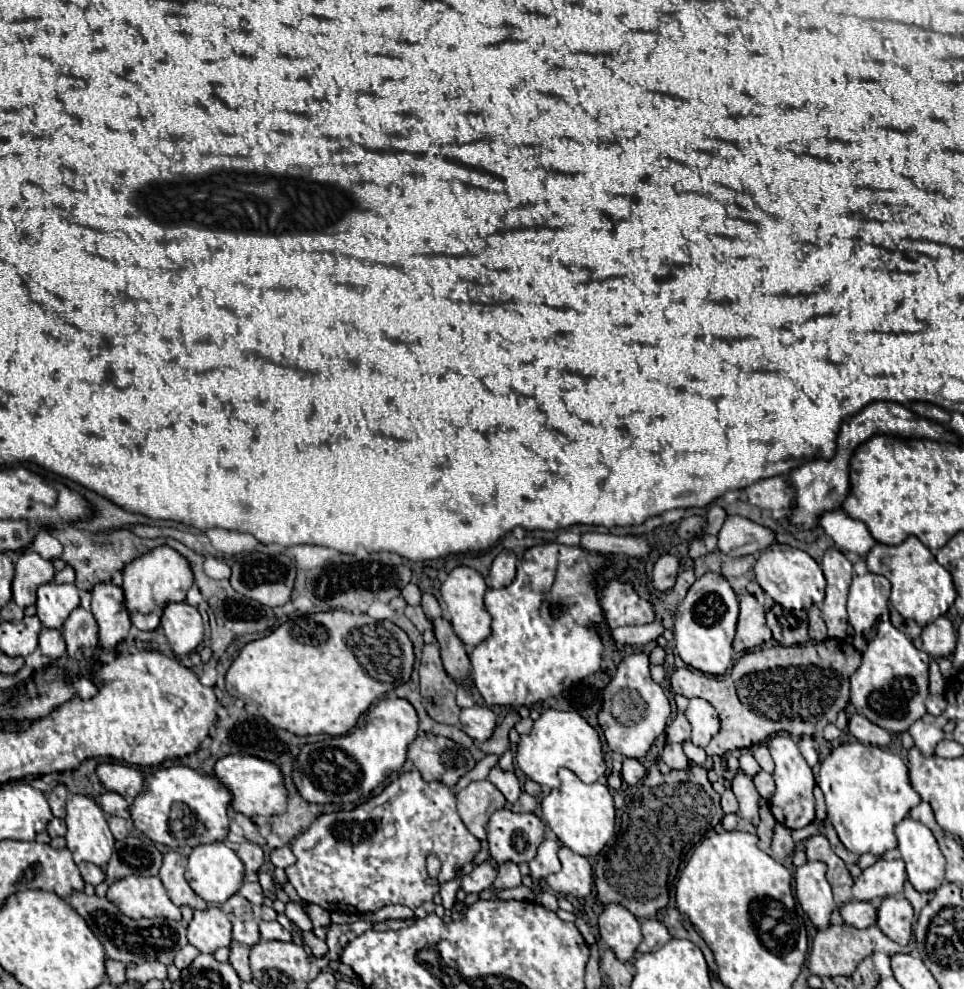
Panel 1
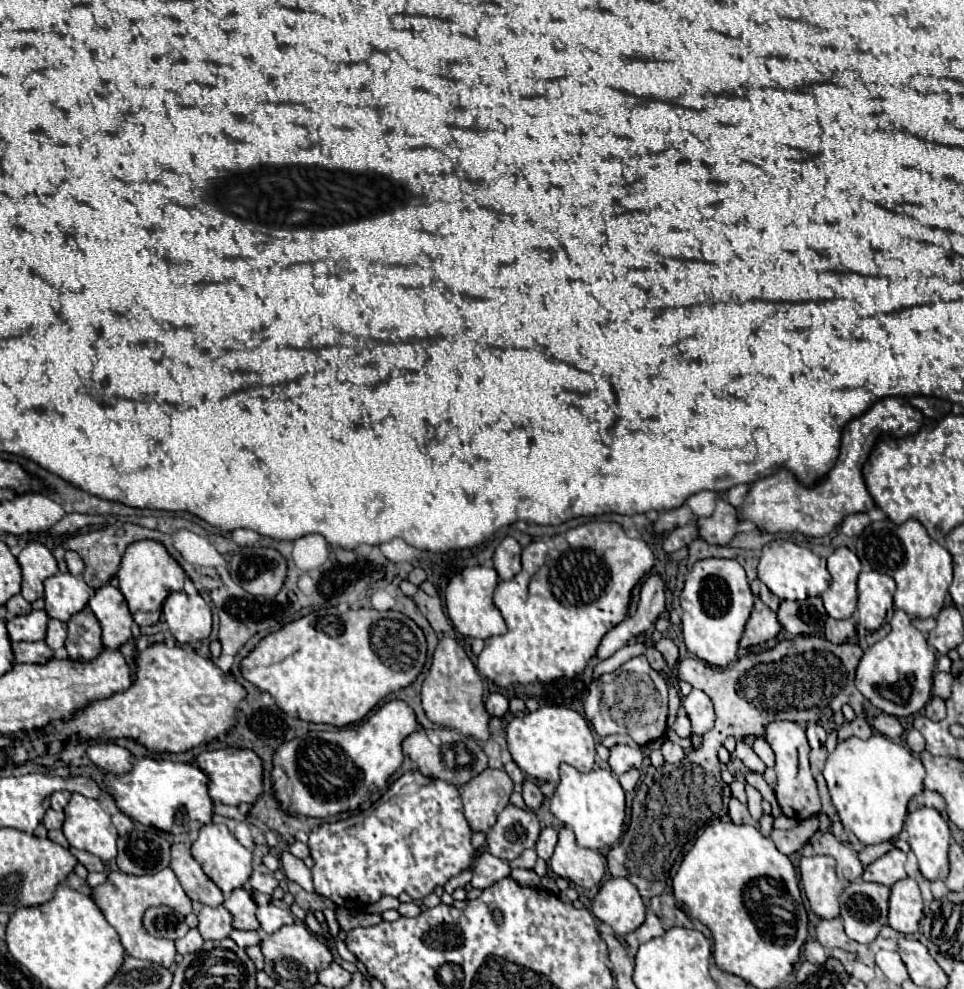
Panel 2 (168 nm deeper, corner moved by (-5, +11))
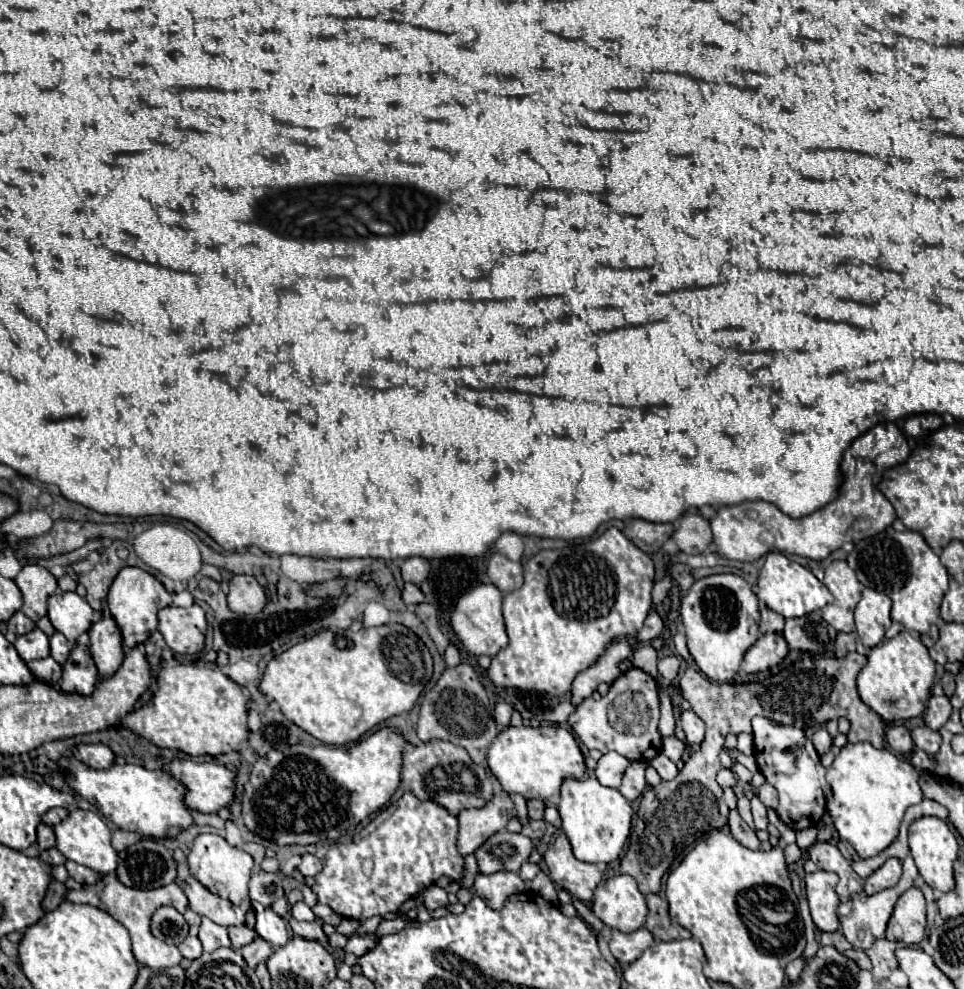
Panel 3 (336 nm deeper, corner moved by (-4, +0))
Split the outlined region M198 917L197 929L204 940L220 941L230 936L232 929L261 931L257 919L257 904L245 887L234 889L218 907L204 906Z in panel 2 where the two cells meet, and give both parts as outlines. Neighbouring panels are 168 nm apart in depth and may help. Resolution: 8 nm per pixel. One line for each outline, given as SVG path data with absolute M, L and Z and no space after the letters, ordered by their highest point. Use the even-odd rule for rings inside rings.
M245 887L234 889L225 898L223 907L232 914L232 928L245 931L261 931L257 919L257 904L252 893Z
M223 905L204 906L197 917L199 921L197 929L204 940L220 941L230 936L233 918Z

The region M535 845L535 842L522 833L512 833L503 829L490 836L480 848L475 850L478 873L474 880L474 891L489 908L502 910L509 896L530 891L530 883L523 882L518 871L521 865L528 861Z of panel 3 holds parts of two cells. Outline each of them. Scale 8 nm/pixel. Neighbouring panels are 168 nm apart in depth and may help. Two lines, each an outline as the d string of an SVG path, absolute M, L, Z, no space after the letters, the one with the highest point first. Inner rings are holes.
M500 830L475 850L478 873L493 874L503 870L518 873L521 865L528 861L535 845L522 833Z
M506 870L493 874L477 873L474 891L489 908L502 910L509 896L530 891L530 883L523 882L519 875L519 873Z

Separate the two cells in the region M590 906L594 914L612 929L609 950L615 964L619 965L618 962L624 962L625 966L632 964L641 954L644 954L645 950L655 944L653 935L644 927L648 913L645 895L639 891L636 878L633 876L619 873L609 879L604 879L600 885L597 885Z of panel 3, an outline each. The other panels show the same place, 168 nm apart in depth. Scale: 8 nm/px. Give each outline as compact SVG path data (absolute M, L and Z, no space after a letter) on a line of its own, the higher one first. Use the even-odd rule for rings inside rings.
M617 874L597 885L590 906L594 914L611 929L628 933L644 927L648 906L636 878Z
M645 927L628 933L612 929L609 950L611 955L613 955L615 964L619 965L618 962L624 962L623 965L627 966L637 960L655 942L653 935Z

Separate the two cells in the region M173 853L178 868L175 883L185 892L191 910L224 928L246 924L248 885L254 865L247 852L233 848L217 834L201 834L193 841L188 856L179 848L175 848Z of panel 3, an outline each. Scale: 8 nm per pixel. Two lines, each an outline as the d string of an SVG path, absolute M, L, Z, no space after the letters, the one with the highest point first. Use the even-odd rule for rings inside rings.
M201 834L193 841L186 859L191 876L213 895L236 905L249 902L248 885L254 860L247 852L233 848L225 838L217 834Z
M175 848L173 853L178 868L175 883L185 892L191 910L201 917L210 918L224 928L241 927L246 924L247 904L236 905L229 900L213 895L191 876L183 851Z

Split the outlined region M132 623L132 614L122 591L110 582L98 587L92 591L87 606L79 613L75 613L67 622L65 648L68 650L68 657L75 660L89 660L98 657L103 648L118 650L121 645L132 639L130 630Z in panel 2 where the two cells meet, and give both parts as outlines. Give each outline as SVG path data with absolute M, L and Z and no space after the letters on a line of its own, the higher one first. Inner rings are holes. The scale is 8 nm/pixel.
M108 582L93 590L87 606L102 626L103 648L118 650L121 645L132 639L130 630L133 625L132 614L126 598L118 587Z
M89 606L67 622L65 648L70 659L89 660L100 655L103 650L102 626Z

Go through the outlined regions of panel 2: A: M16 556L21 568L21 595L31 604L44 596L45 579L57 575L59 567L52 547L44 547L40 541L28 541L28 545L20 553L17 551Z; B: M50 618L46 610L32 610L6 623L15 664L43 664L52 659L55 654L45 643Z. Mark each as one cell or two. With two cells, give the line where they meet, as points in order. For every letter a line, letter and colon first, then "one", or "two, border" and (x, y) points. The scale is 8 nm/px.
A: one
B: two, border (44, 640), (19, 640), (11, 642)

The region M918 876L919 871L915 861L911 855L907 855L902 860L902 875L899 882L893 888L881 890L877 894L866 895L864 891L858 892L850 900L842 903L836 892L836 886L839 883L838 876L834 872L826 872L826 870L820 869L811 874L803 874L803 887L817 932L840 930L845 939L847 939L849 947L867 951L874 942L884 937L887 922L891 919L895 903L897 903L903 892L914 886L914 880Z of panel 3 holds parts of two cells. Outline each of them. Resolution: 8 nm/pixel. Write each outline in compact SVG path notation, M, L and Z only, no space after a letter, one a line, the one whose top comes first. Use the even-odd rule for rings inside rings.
M911 855L902 860L902 875L899 882L893 888L881 890L877 894L866 895L864 891L854 894L850 900L840 903L837 908L837 916L839 917L840 931L847 939L849 947L867 951L872 947L873 943L881 939L885 935L887 922L891 919L895 903L899 900L901 894L906 892L908 888L914 886L914 880L919 876L919 871L915 861Z
M817 869L811 874L803 874L803 887L805 889L806 900L811 910L811 918L815 923L817 932L835 932L840 929L839 917L837 916L837 908L841 903L836 892L836 886L839 878L834 872L826 872L826 870Z

